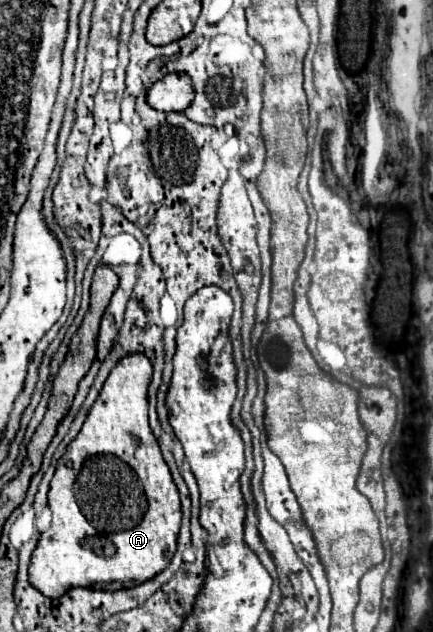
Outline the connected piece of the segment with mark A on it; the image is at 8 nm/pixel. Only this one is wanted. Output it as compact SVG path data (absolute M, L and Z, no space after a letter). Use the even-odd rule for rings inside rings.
M141 353L127 355L117 363L103 385L87 421L67 453L59 459L49 489L49 509L53 513L51 527L41 535L31 557L29 581L43 595L57 599L73 587L87 589L129 589L159 575L177 549L181 527L179 489L161 455L159 443L149 427L149 385L153 369L151 361Z

